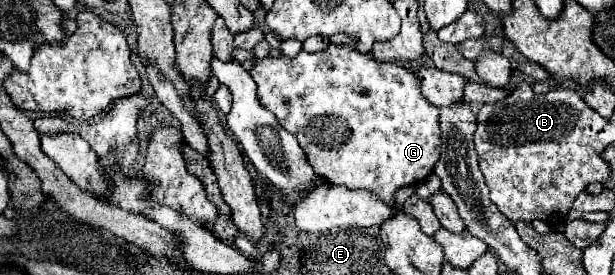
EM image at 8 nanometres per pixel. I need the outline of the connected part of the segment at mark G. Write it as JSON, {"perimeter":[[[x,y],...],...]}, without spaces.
{"perimeter":[[[328,45],[326,49],[318,51],[318,53],[306,53],[306,51],[300,51],[296,57],[266,57],[266,59],[256,59],[254,61],[254,67],[250,69],[250,75],[252,79],[256,81],[258,85],[258,97],[260,97],[260,103],[272,111],[278,119],[278,123],[288,129],[300,143],[300,147],[304,149],[306,157],[308,157],[308,163],[312,165],[312,169],[328,183],[332,185],[346,185],[348,189],[366,189],[366,191],[372,191],[374,195],[382,197],[382,201],[386,201],[386,205],[394,207],[394,191],[400,189],[400,187],[408,187],[408,185],[414,185],[414,183],[420,183],[424,181],[432,171],[434,171],[434,163],[438,161],[438,145],[440,145],[440,137],[442,137],[442,131],[440,131],[440,109],[432,107],[426,97],[422,97],[422,91],[420,91],[420,85],[418,85],[418,77],[408,71],[406,67],[398,65],[398,63],[382,63],[382,61],[374,61],[374,57],[364,55],[364,53],[358,53],[354,47],[350,45]]]}

